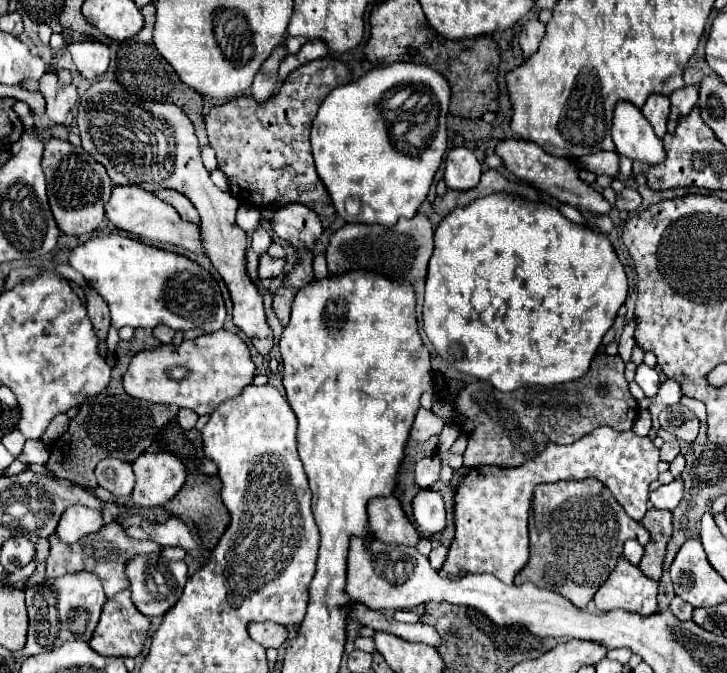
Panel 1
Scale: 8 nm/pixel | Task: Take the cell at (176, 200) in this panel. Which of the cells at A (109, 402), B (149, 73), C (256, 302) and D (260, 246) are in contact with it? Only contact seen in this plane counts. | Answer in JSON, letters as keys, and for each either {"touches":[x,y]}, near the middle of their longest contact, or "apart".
{"A":"apart","B":"apart","C":{"touches":[186,197]},"D":"apart"}

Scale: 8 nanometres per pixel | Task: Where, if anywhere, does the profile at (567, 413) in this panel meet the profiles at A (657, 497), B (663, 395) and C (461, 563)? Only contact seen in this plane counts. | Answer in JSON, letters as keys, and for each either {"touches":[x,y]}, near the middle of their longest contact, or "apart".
{"A":"apart","B":"apart","C":{"touches":[554,443]}}

